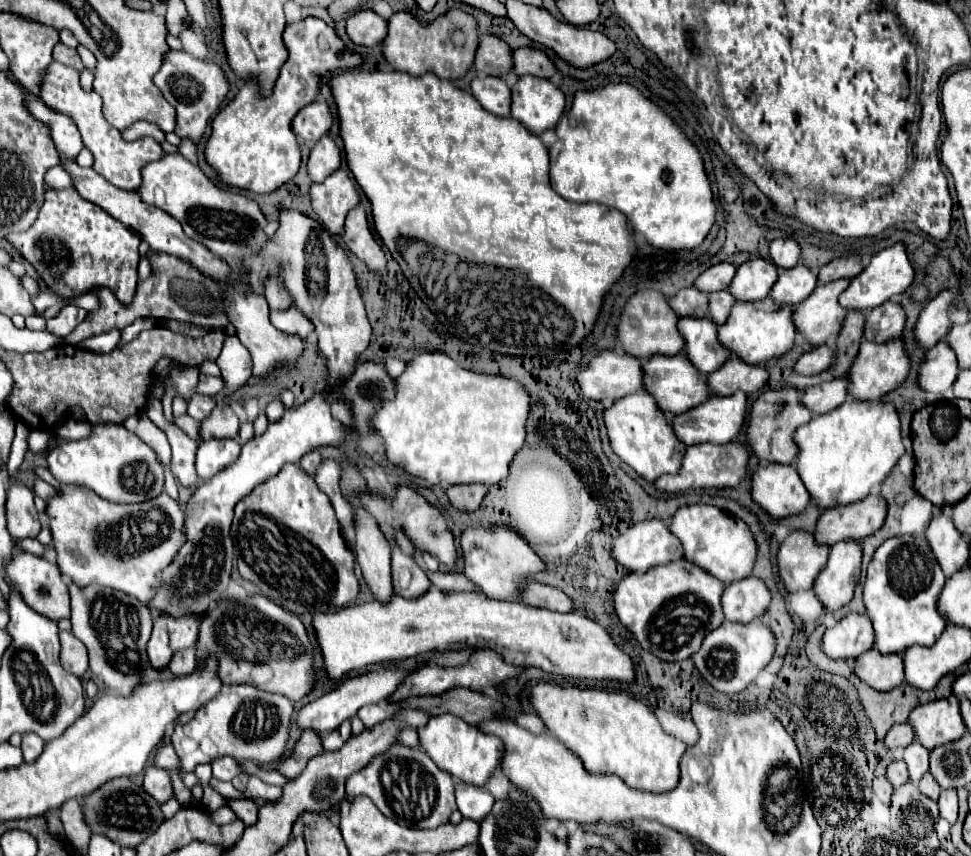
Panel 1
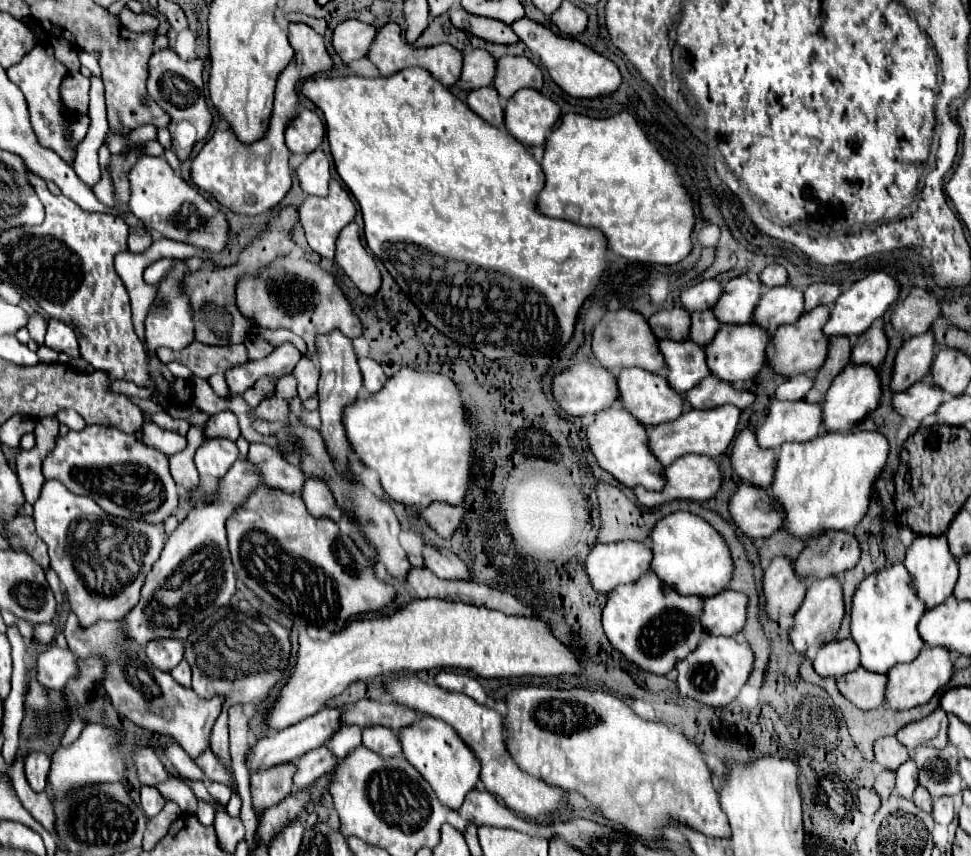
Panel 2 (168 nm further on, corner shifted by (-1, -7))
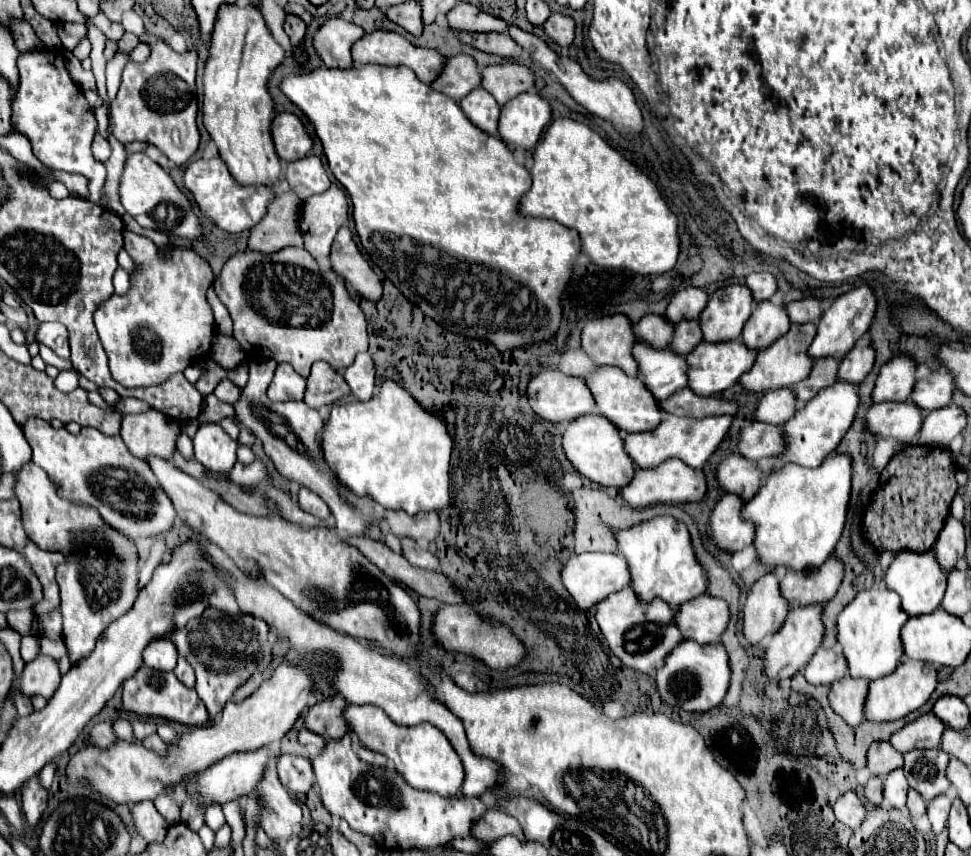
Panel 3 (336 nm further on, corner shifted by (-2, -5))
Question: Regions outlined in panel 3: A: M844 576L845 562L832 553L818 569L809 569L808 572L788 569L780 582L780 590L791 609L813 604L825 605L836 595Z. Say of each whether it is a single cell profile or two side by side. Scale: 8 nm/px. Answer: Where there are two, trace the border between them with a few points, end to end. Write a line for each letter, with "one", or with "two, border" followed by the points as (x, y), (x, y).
A: one

